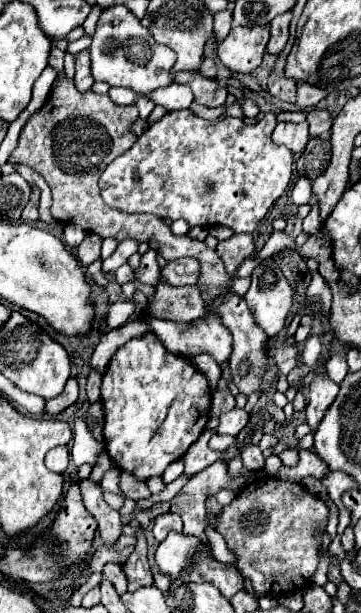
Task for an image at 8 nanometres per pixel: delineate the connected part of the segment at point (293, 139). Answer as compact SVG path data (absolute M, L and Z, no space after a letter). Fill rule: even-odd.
M279 122L271 138L275 140L275 144L283 144L293 154L297 154L305 148L305 144L309 140L307 122L303 122L303 124L283 124L283 122Z

